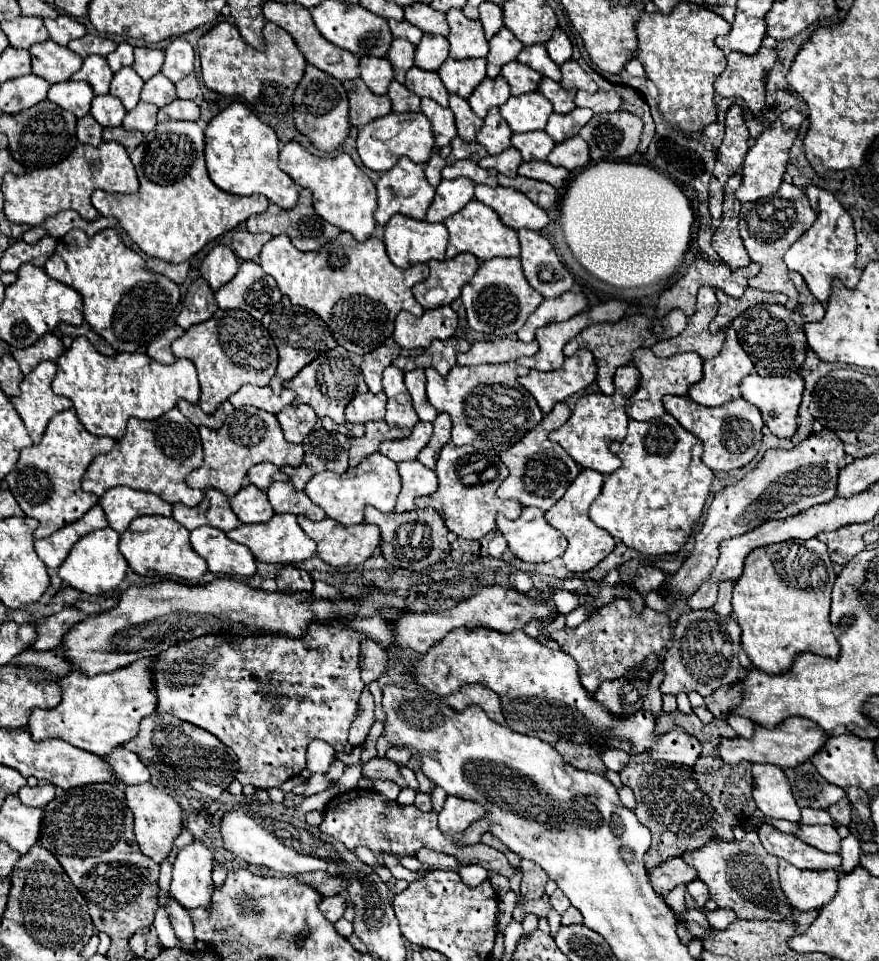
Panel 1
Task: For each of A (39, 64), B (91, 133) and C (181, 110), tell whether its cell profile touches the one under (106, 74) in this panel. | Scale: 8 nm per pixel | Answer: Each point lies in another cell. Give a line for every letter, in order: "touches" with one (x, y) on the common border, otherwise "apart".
A: touches (78, 69)
B: apart
C: apart

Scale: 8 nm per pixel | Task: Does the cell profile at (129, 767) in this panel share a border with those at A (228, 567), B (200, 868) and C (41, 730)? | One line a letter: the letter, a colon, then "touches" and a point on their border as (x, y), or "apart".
A: apart
B: apart
C: touches (112, 750)

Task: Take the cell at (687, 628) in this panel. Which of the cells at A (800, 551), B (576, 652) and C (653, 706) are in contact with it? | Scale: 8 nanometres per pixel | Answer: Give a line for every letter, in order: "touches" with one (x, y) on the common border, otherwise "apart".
A: touches (740, 630)
B: touches (669, 643)
C: touches (662, 679)

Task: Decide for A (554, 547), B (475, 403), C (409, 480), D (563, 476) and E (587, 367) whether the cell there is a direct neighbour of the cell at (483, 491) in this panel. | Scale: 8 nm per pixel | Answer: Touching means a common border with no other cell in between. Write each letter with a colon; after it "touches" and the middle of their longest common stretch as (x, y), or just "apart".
A: touches (506, 516)
B: touches (475, 447)
C: touches (428, 494)
D: touches (503, 480)
E: apart

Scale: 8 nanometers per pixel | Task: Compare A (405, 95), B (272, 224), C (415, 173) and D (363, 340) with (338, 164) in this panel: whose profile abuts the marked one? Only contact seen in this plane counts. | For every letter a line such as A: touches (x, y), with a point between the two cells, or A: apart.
A: apart
B: touches (317, 212)
C: touches (376, 205)
D: touches (354, 236)

